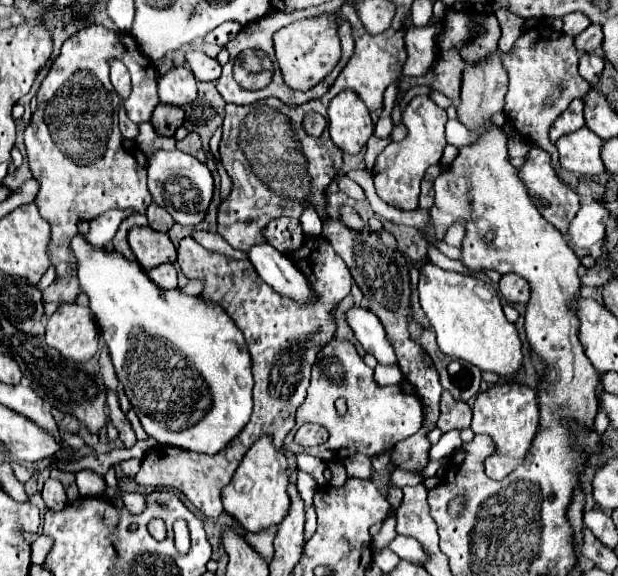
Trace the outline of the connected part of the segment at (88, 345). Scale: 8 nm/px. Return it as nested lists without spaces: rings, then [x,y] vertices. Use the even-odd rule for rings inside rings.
[[[60,305],[46,323],[46,343],[66,359],[88,361],[98,351],[98,327],[88,307]]]

